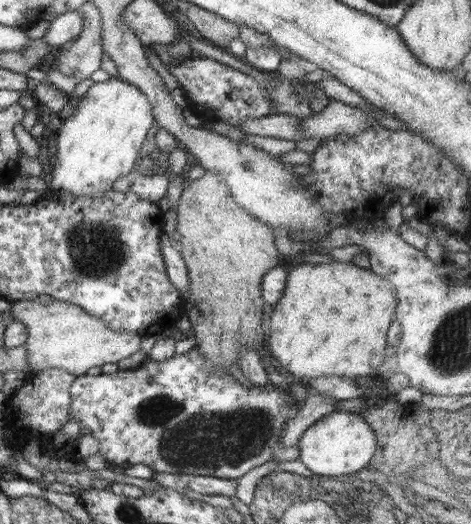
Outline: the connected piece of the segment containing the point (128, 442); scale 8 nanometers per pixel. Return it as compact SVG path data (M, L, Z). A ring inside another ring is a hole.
M194 347L194 348L192 348L192 349L191 349L191 350L190 350L190 351L189 351L189 352L186 352L186 353L185 353L185 354L174 354L174 355L173 355L173 356L172 356L172 357L170 357L170 359L167 359L167 360L164 360L164 361L158 361L158 360L155 360L155 359L152 359L152 358L150 358L150 359L147 359L147 358L146 358L146 359L145 359L145 361L144 361L144 363L143 363L143 364L142 364L142 365L141 365L141 366L140 366L140 367L139 367L139 368L131 368L131 369L121 369L121 370L117 370L117 371L116 371L116 372L113 372L113 373L107 373L107 374L103 374L103 373L102 373L102 374L99 374L99 375L94 375L94 376L92 376L92 375L88 375L88 374L86 374L86 375L83 375L83 376L78 376L78 377L76 377L76 378L75 378L75 380L74 380L74 381L73 381L73 382L72 382L72 385L71 385L71 386L70 386L70 389L69 389L69 392L70 392L70 397L71 397L71 398L72 398L72 401L71 401L71 403L72 403L72 409L71 409L71 415L72 415L72 417L70 417L70 421L71 421L71 420L72 420L72 421L76 421L76 420L78 420L78 421L79 421L79 422L80 422L80 426L81 426L81 430L82 430L82 432L83 432L83 433L88 433L88 434L89 434L89 435L91 435L91 436L92 436L92 437L94 437L94 438L96 438L96 440L98 440L98 445L99 445L99 448L100 448L100 451L98 451L98 453L97 453L97 455L102 455L102 457L104 457L104 459L106 459L106 461L107 461L107 463L108 463L108 465L110 465L110 464L112 464L112 465L114 465L114 466L115 466L115 467L116 467L116 468L124 468L124 469L126 469L126 468L130 468L130 467L131 467L131 466L132 466L132 465L138 465L138 463L144 463L144 465L148 465L148 467L149 467L149 468L150 468L150 469L151 469L151 470L152 470L152 472L155 472L155 473L174 473L174 474L180 474L180 473L184 473L184 474L190 474L190 475L206 475L206 476L209 476L209 477L218 477L218 479L222 479L222 480L230 480L230 479L234 479L234 480L236 480L236 479L238 479L238 478L240 478L240 477L244 477L244 475L246 475L246 473L248 473L248 471L252 471L252 469L255 469L255 468L256 468L256 467L258 467L258 466L259 466L259 465L262 465L262 464L263 464L263 463L264 463L264 462L268 462L268 461L271 461L271 460L273 460L273 459L274 459L274 456L275 456L275 452L277 452L277 451L278 451L278 450L279 450L279 449L280 449L280 435L282 435L282 429L284 429L284 425L286 425L286 421L290 421L290 419L292 419L292 417L294 417L294 414L295 414L295 412L296 412L296 411L298 411L298 408L299 408L299 405L300 405L300 404L298 404L298 403L297 403L297 401L296 401L296 400L295 400L295 401L293 401L293 403L292 403L292 404L290 404L290 403L289 403L289 401L288 401L288 400L287 400L287 397L288 397L288 396L292 396L292 397L293 397L293 398L294 398L294 396L293 396L293 395L288 395L288 393L290 393L290 391L285 391L285 389L278 389L278 388L277 388L277 387L276 387L276 386L275 386L275 385L274 385L274 384L273 384L273 383L271 383L271 381L269 381L269 383L267 383L267 384L266 384L266 385L253 385L253 383L251 383L251 385L248 385L248 386L246 386L246 385L243 385L243 382L240 382L240 381L239 381L239 380L238 380L238 377L237 377L237 375L234 375L234 374L230 374L230 373L225 373L225 371L215 371L215 369L212 369L212 368L211 368L211 365L207 365L207 363L206 363L206 362L205 362L205 359L203 359L203 357L202 357L202 356L201 356L201 353L200 353L200 352L199 352L199 350L198 350L198 349L197 349L197 348L196 348L196 347Z

